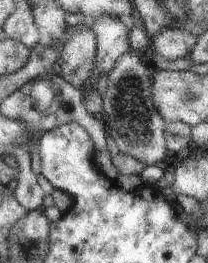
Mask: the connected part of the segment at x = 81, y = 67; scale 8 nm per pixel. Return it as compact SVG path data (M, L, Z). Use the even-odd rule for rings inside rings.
M92 29L74 30L68 42L64 44L60 56L52 65L54 77L60 77L74 88L80 89L94 66L94 54L96 54L96 36Z

